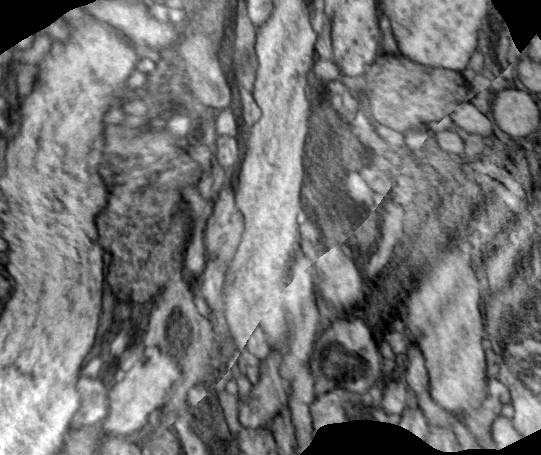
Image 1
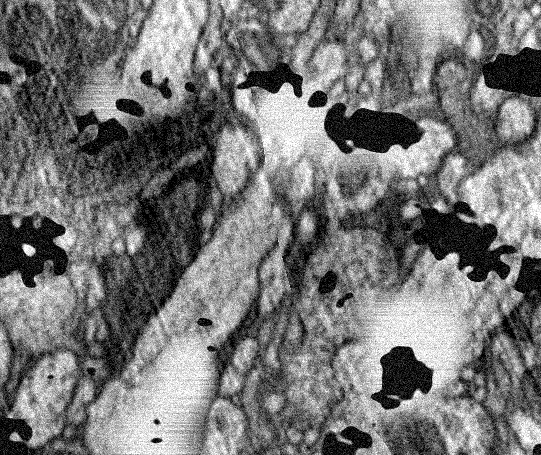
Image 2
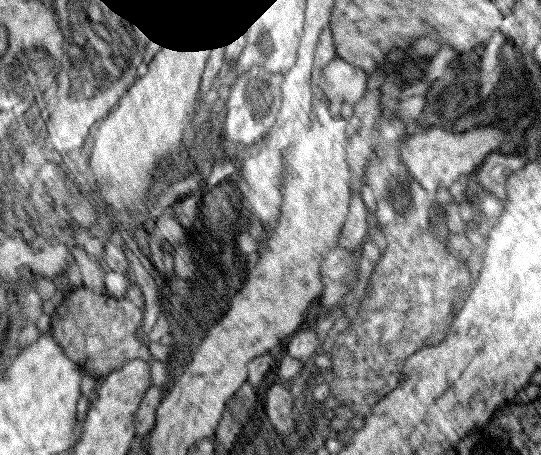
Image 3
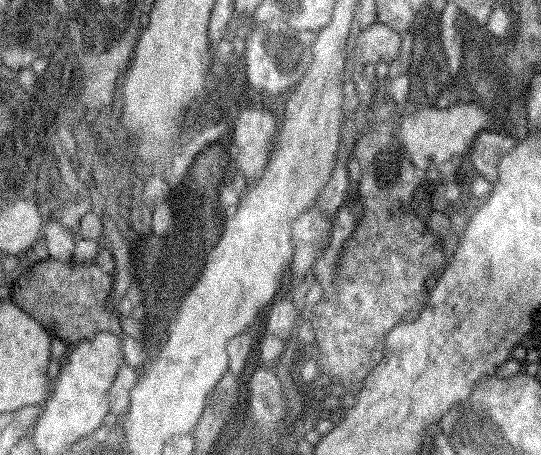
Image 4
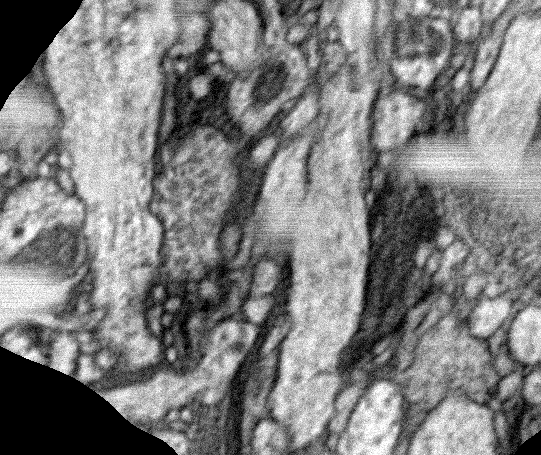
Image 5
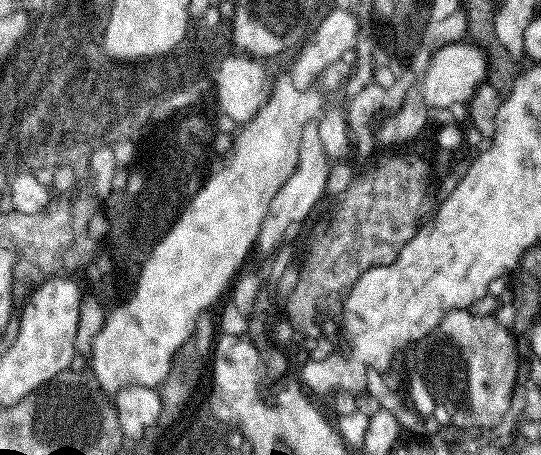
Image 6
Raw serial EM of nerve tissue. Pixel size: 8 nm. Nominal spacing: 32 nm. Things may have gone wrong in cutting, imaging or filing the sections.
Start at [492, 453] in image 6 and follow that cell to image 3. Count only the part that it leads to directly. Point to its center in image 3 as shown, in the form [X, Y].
[527, 454]

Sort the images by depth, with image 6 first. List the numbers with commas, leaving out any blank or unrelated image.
6, 5, 2, 1, 4, 3

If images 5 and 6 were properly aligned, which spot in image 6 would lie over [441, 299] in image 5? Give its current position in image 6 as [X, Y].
[84, 206]

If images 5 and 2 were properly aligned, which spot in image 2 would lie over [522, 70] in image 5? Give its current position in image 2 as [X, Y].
[170, 33]

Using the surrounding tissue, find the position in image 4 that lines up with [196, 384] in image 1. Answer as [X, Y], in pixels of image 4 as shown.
[394, 106]

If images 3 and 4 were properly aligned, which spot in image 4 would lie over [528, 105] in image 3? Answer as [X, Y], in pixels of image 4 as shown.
[500, 81]

